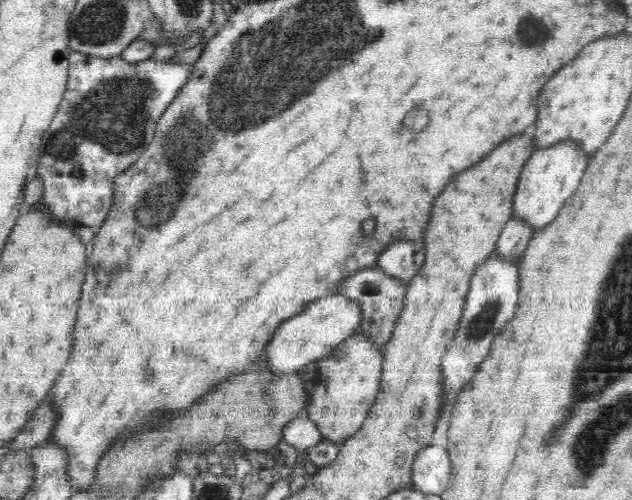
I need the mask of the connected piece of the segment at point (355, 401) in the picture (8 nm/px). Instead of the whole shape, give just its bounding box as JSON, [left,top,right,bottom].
[301,333,383,443]

